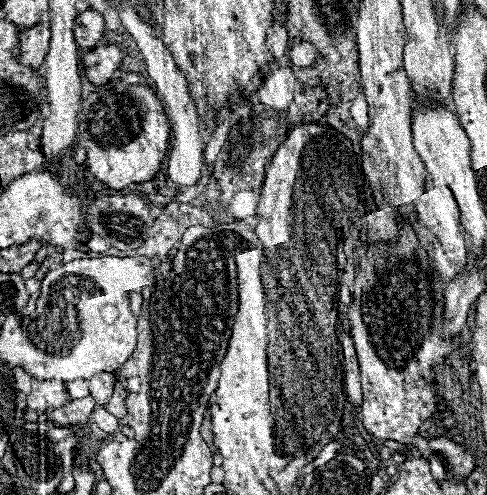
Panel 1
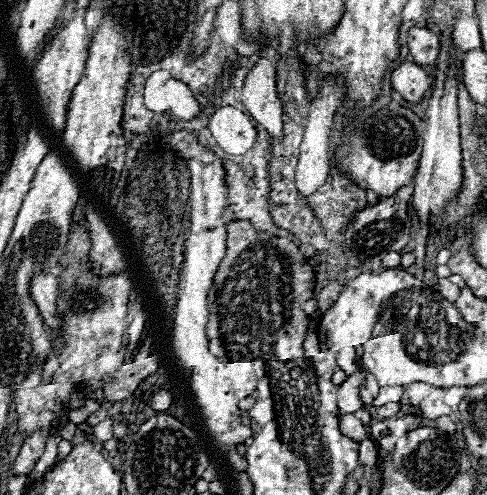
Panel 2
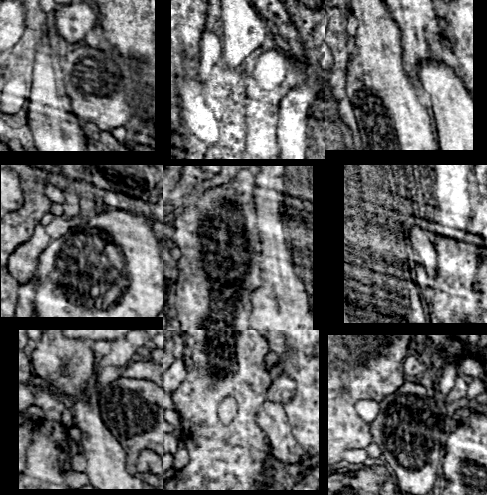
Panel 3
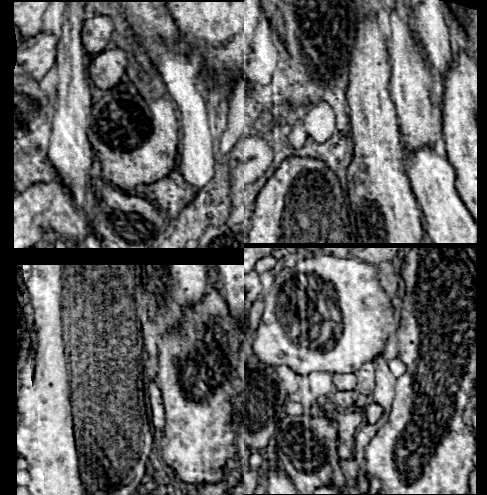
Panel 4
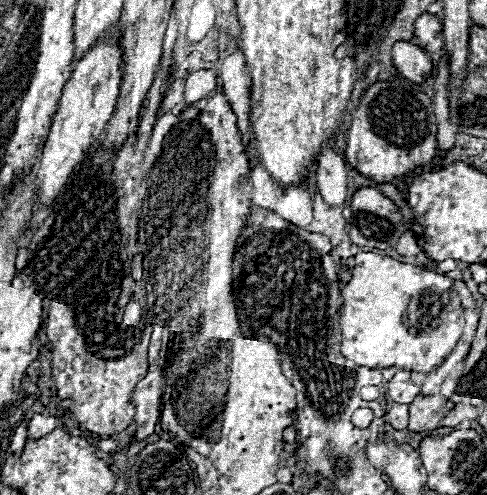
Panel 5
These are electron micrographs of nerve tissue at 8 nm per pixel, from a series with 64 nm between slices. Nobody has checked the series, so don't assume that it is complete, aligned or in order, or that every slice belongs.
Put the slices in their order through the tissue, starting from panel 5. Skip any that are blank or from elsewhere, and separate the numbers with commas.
5, 1, 4, 2, 3

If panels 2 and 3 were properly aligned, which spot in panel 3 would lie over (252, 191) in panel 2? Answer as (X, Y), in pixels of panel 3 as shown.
(254, 131)

